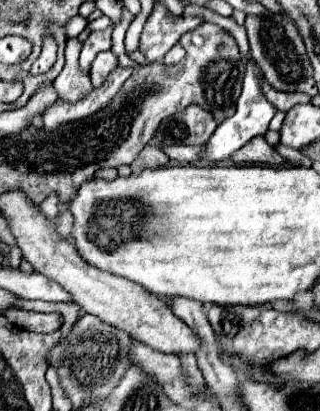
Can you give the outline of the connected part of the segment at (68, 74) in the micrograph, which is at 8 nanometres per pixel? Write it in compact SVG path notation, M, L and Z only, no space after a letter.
M68 38L66 44L66 64L58 78L52 82L56 94L64 102L78 102L92 90L92 82L78 68L78 54L82 50L80 38Z

